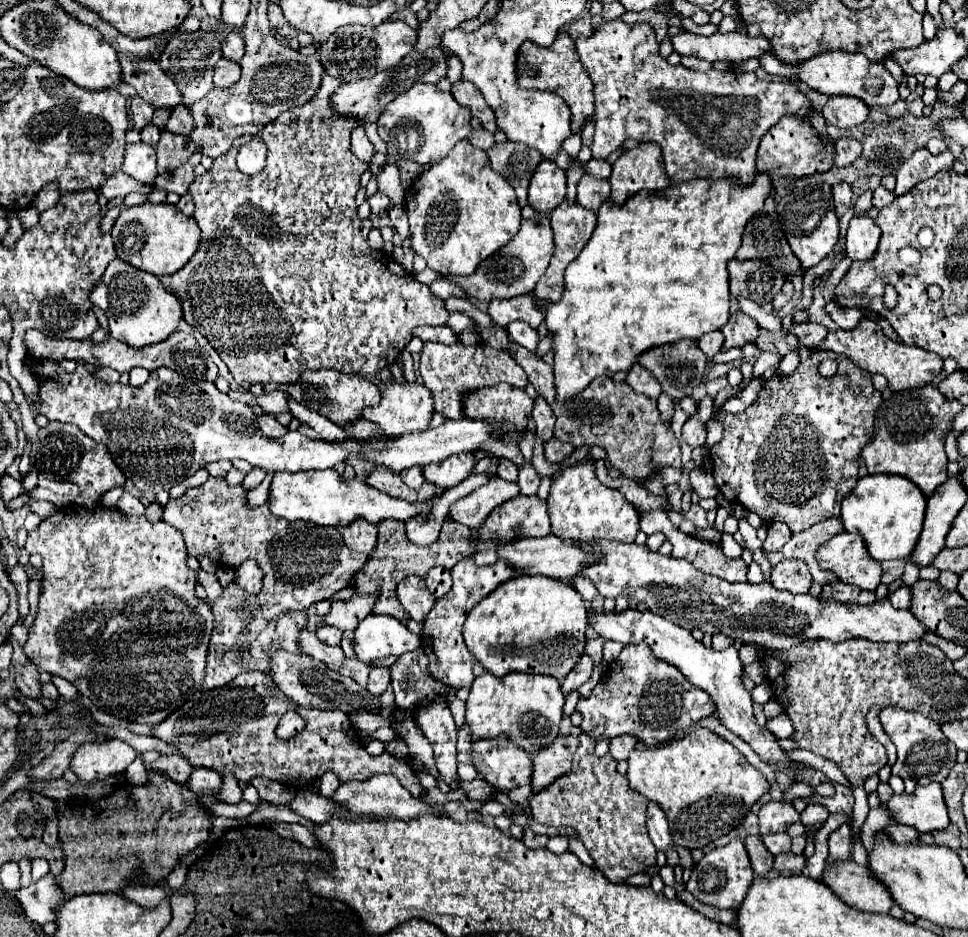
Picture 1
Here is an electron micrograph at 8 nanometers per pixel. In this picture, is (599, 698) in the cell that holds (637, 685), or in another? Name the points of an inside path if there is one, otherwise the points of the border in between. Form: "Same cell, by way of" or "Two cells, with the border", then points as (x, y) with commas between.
Same cell, by way of (605, 689)

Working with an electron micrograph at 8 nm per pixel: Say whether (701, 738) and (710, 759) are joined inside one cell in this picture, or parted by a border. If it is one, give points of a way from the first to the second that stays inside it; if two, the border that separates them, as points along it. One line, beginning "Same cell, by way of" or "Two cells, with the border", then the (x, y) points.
Same cell, by way of (707, 746)

